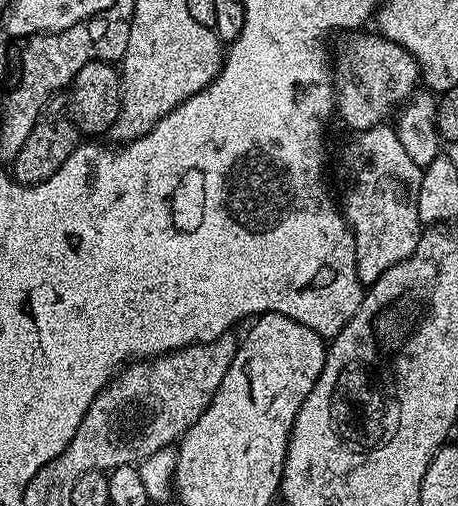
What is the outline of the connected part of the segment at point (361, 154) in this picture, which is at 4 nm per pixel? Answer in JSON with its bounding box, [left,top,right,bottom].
[339,125,423,285]

